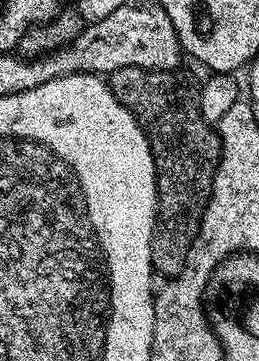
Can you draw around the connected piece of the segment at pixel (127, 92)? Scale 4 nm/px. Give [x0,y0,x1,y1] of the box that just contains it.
[108,67,220,279]

